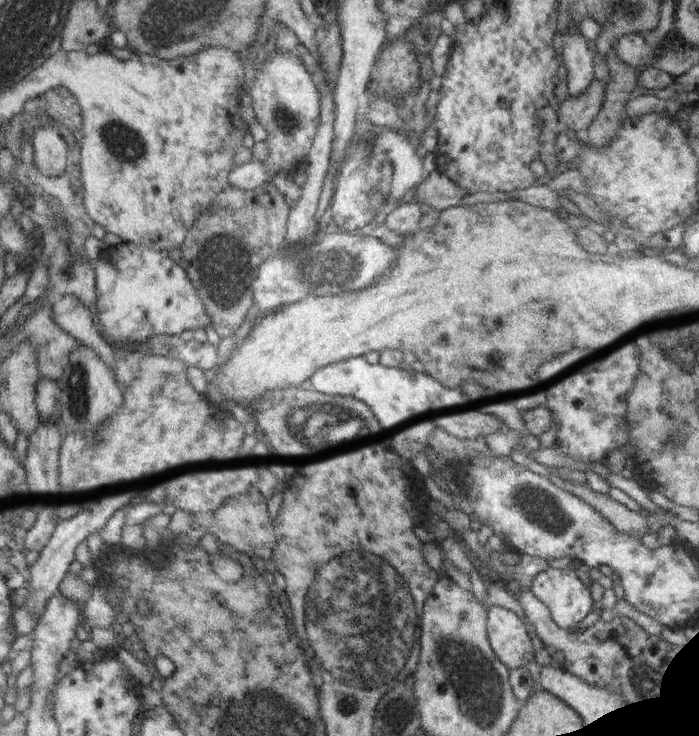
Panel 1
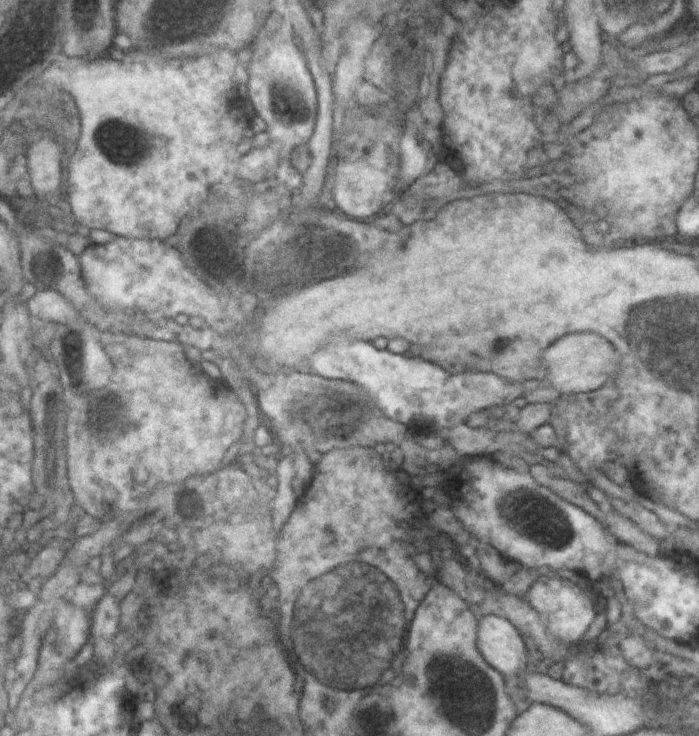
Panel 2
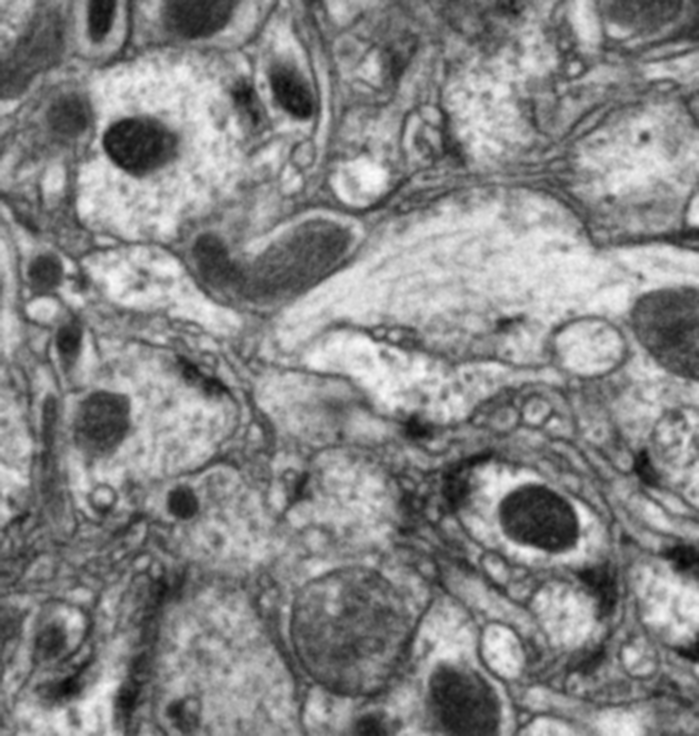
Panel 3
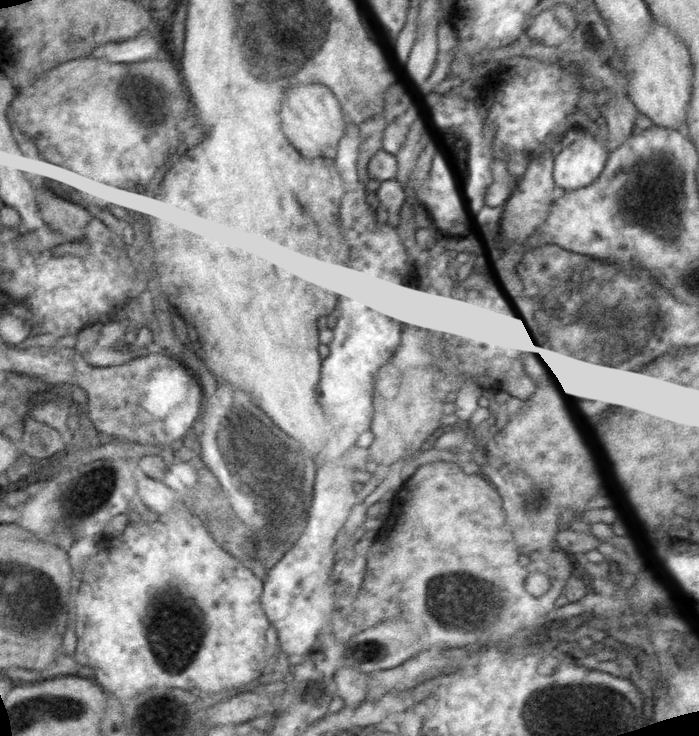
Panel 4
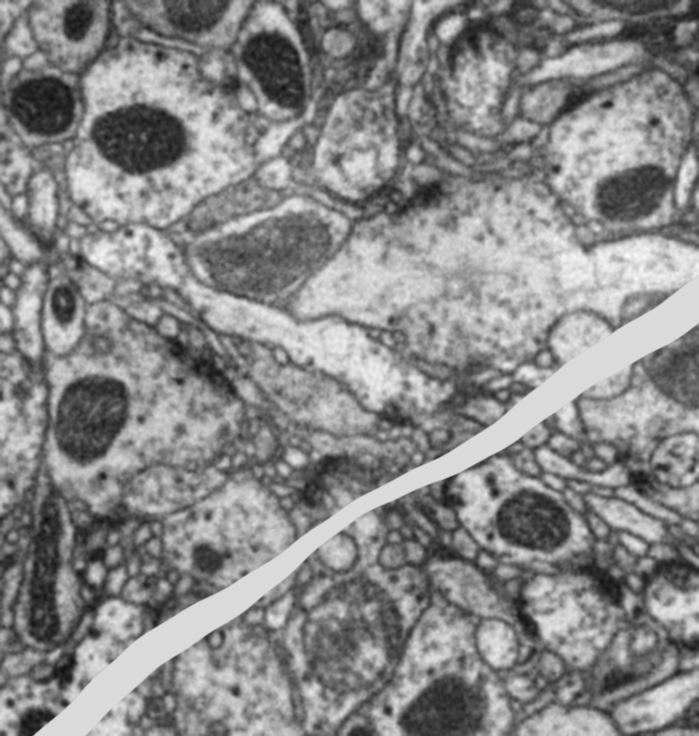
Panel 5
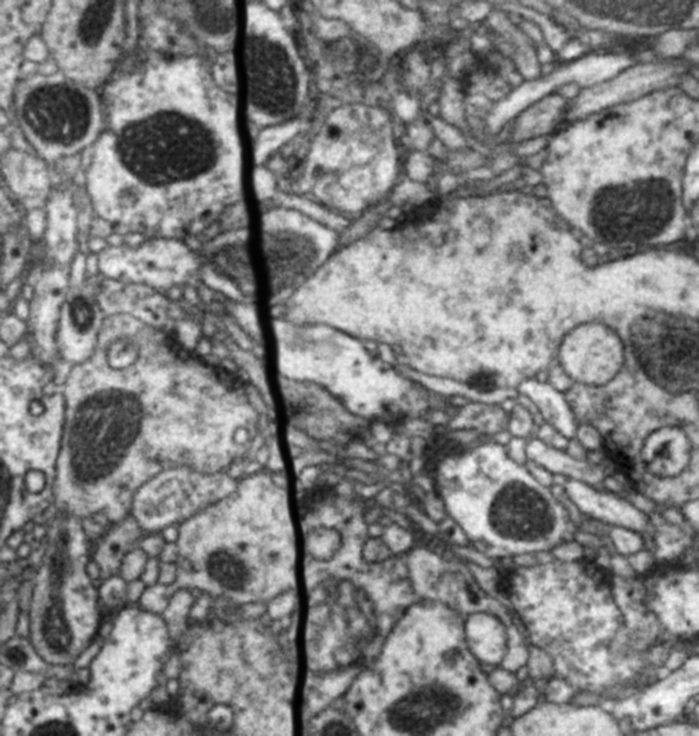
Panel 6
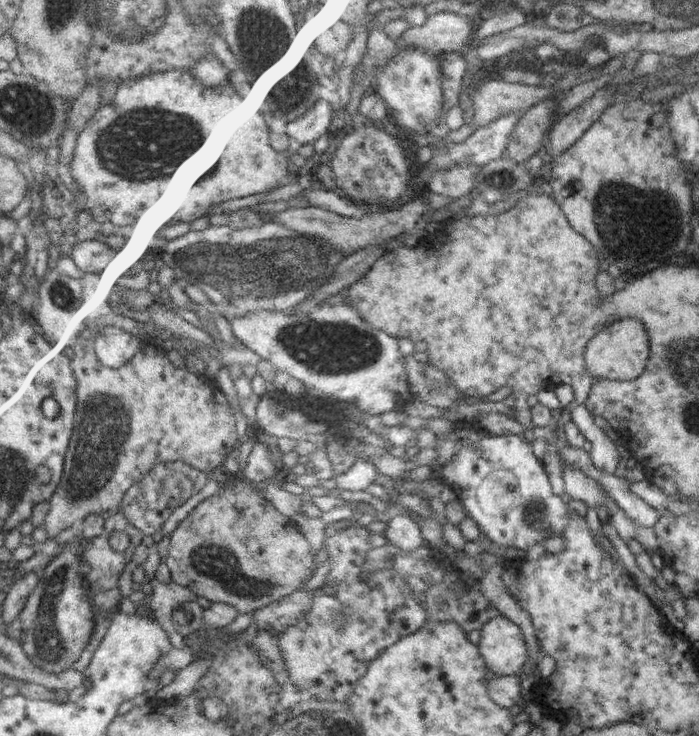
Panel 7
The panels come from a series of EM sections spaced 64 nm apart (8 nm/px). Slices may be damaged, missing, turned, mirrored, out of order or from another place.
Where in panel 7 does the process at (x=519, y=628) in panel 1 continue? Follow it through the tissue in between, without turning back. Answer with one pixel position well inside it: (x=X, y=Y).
(x=502, y=645)

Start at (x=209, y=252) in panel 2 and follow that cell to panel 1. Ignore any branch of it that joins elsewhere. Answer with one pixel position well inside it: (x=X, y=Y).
(x=221, y=256)

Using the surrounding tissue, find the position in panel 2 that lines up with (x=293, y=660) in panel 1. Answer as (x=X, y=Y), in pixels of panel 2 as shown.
(x=279, y=661)

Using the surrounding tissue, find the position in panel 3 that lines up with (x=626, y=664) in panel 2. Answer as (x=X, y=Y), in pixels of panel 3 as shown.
(x=627, y=675)

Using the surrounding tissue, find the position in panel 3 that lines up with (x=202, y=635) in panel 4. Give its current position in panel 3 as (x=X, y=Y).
(x=135, y=174)

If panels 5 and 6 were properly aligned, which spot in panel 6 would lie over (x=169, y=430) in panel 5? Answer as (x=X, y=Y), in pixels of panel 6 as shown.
(x=185, y=436)

